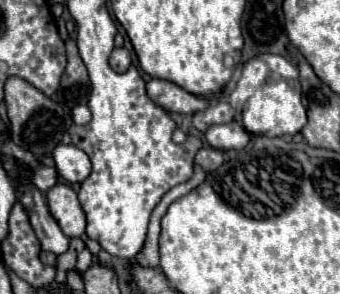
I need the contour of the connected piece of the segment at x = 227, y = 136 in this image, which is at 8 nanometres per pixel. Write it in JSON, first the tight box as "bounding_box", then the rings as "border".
{"bounding_box":[206,121,250,149],"border":[[[234,121],[210,127],[210,131],[206,131],[206,143],[214,149],[244,149],[250,143],[250,133]]]}

